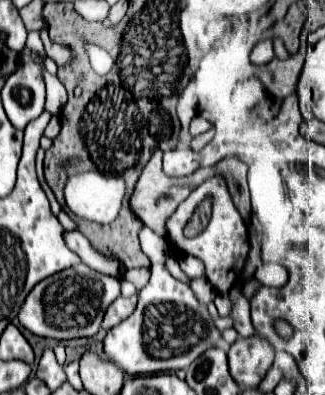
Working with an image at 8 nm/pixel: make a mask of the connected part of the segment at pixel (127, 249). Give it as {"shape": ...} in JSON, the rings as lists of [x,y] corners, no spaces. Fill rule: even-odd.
{"shape":[[[128,198],[122,202],[120,214],[112,224],[102,226],[84,218],[74,220],[78,224],[78,230],[94,244],[94,248],[106,252],[108,256],[114,256],[116,260],[122,260],[126,268],[150,266],[150,258],[144,256],[138,240],[138,230],[142,228],[142,222],[134,218],[134,214],[128,210]]]}

